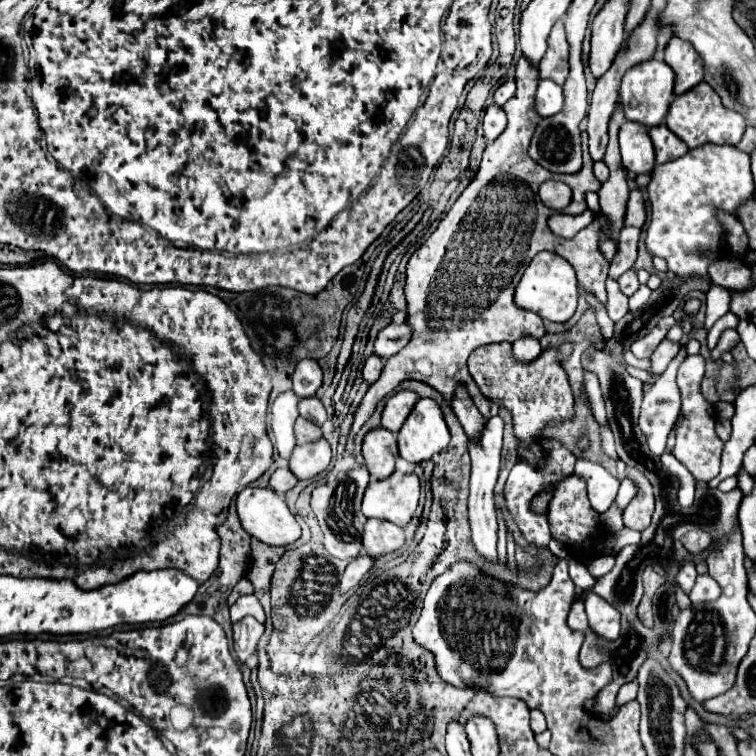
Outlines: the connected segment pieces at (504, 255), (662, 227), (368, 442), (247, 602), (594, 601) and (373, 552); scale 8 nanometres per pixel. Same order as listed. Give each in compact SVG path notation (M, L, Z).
M523 55L515 69L515 83L517 93L503 107L509 121L505 131L485 147L481 167L473 181L459 195L435 233L413 253L407 263L407 323L413 327L413 339L397 355L387 359L381 377L365 393L355 413L349 445L353 445L353 437L361 425L373 415L379 399L391 393L405 379L417 379L431 385L447 399L449 405L457 385L461 383L467 387L475 407L485 417L497 415L499 405L487 399L479 387L475 387L467 371L467 357L481 345L501 341L515 343L515 339L521 337L541 339L545 335L543 319L537 313L515 305L515 287L527 269L523 263L529 263L539 251L551 251L567 259L577 271L579 285L591 291L601 303L607 301L605 279L609 263L599 251L599 221L592 221L573 239L561 239L549 231L547 219L553 215L553 211L547 209L537 195L537 189L543 181L559 179L573 189L573 201L569 203L567 213L575 215L587 209L585 195L601 187L593 177L588 134L586 131L581 132L583 166L579 173L559 177L537 165L527 155L527 147L537 123L541 121L541 117L535 113L535 89L539 83L539 73L535 67L531 67L531 63L527 63L527 59L523 59Z
M705 145L691 149L681 159L655 167L647 187L653 205L653 221L647 229L647 249L669 263L675 275L697 275L709 281L707 267L713 263L703 255L705 249L719 253L725 247L725 231L717 219L717 211L735 213L737 207L751 199L755 191L751 175L751 159L733 145Z
M385 427L371 429L363 439L361 453L373 479L389 477L395 471L395 459L399 455L395 433Z
M243 595L231 605L231 621L233 623L237 623L239 619L243 619L247 615L255 617L259 623L265 623L265 611L255 595Z
M587 593L583 599L587 617L589 617L589 627L603 639L615 641L619 637L619 611L609 605L605 599L601 599L595 593Z
M367 519L365 531L363 531L363 547L369 557L379 557L397 551L405 543L405 533L401 527L379 521L379 519Z

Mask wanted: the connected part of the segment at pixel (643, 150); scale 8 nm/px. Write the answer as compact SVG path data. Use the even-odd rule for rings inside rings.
M625 121L619 131L619 147L621 147L621 159L627 171L639 175L639 173L651 173L655 165L655 151L653 143L649 139L647 127Z

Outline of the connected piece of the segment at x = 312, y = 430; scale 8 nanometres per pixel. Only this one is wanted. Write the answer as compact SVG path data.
M299 417L295 421L295 439L297 439L297 445L317 441L319 437L321 437L321 429L315 423L311 423L311 421L303 419L303 417Z

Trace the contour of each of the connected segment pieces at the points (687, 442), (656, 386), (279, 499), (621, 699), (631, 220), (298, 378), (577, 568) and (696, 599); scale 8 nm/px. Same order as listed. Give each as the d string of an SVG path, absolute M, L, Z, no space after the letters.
M681 421L677 427L677 443L673 449L673 455L679 463L683 463L689 473L699 481L711 481L719 475L721 467L721 453L723 453L723 441L715 433L715 425L707 425L707 421Z
M683 353L677 355L667 367L667 371L643 395L639 427L647 437L647 445L651 453L665 453L667 437L677 421L681 399L679 399L679 387L675 383L675 375L683 359L685 359Z
M259 487L243 489L237 495L237 513L239 513L243 529L267 545L291 545L301 537L301 527L295 521L293 513L289 511L285 497L271 491L269 487L265 487L265 489L259 489Z
M631 681L631 683L627 683L627 685L623 685L619 689L619 693L617 693L617 705L615 707L621 707L623 703L633 701L635 697L637 697L637 681Z
M639 189L631 191L629 195L629 203L627 203L627 215L625 215L625 225L633 225L633 227L643 227L647 219L647 211L645 211L645 199L643 193Z
M303 359L297 363L293 373L293 391L297 397L313 397L315 391L321 387L323 371L315 359Z
M569 559L567 561L569 565L569 577L571 581L575 583L575 587L579 587L581 591L589 591L595 583L597 583L597 577L593 577L585 565L579 565L575 559Z
M699 575L689 593L689 599L691 603L705 603L705 601L719 599L720 595L721 588L711 575Z

